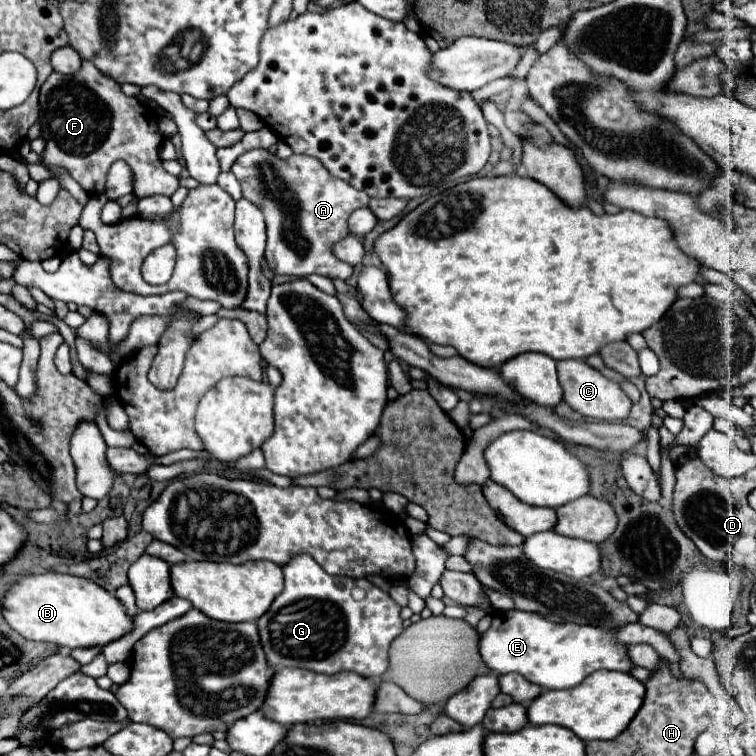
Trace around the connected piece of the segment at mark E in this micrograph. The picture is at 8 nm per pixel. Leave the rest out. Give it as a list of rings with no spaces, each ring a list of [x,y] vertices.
[[[495,612],[491,628],[481,636],[483,662],[499,672],[523,674],[527,680],[543,686],[545,690],[573,688],[595,670],[627,672],[633,664],[627,658],[627,648],[615,642],[613,630],[579,624],[557,624],[533,612]]]

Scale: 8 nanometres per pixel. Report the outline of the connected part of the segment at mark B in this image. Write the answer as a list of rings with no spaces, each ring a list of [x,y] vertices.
[[[43,572],[21,578],[3,598],[3,616],[27,640],[53,642],[65,648],[107,646],[133,630],[133,616],[123,602],[93,580]]]

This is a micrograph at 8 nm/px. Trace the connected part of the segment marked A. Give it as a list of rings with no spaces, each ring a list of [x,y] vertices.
[[[257,148],[241,154],[231,172],[241,182],[243,198],[247,198],[249,202],[257,202],[265,214],[265,260],[273,274],[299,278],[319,274],[344,281],[353,274],[351,264],[335,258],[333,246],[347,234],[351,234],[347,220],[351,212],[369,204],[367,194],[335,178],[317,158],[303,154],[293,154],[289,160],[277,158],[275,166],[275,154]]]

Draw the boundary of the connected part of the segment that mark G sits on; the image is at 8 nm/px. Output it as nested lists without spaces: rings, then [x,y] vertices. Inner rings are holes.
[[[297,554],[283,566],[285,588],[269,606],[269,610],[257,620],[261,646],[267,664],[273,668],[291,666],[307,668],[319,674],[339,674],[355,672],[365,678],[379,678],[387,670],[387,650],[389,644],[403,632],[403,620],[399,616],[401,606],[393,602],[387,594],[381,598],[377,586],[365,578],[347,578],[327,574],[309,554]]]

